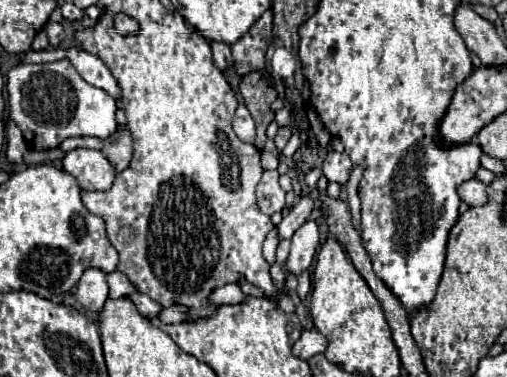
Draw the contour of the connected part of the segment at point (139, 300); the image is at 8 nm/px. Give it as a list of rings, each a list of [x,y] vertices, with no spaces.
[[[134,293],[134,295],[130,295],[130,299],[132,299],[132,303],[138,307],[138,311],[140,311],[144,317],[148,317],[148,319],[158,317],[158,313],[162,311],[162,305],[160,305],[160,303],[154,303],[154,299],[150,299],[148,295]]]

